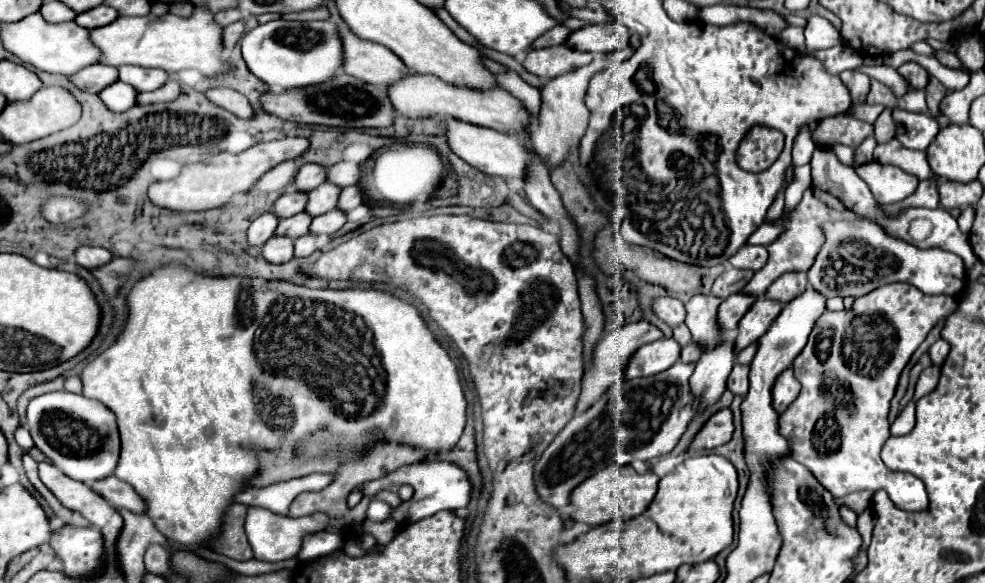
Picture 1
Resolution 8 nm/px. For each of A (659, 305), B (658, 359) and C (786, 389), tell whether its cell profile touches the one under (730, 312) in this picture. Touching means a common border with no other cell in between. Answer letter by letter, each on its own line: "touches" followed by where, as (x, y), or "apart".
A: apart
B: apart
C: apart

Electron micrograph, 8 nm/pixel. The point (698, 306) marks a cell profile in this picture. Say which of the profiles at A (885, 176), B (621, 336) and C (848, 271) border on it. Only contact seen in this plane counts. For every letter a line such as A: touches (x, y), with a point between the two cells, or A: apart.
A: apart
B: apart
C: apart

